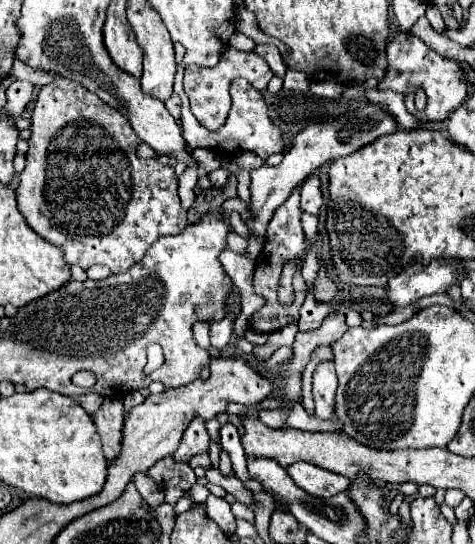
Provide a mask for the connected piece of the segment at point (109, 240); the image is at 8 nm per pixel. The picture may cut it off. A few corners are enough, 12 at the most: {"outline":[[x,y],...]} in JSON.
{"outline":[[70,79],[16,189],[68,265],[124,273],[186,227],[172,165]]}

